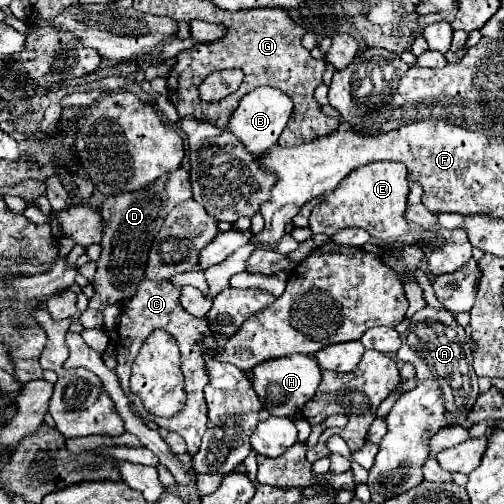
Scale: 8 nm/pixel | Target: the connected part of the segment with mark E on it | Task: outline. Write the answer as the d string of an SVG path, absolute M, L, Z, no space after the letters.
M369 163L351 171L331 193L325 193L323 201L313 209L309 217L309 227L313 233L333 235L341 227L363 227L371 233L379 245L393 245L403 239L409 225L403 217L409 193L409 179L403 163Z

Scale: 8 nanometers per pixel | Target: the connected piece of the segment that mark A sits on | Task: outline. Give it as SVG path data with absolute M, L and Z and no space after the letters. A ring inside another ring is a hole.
M425 307L417 311L411 317L409 329L401 335L401 349L397 351L397 357L403 361L411 361L417 371L417 387L413 391L407 391L399 397L399 401L393 405L393 409L387 415L387 435L383 437L379 445L379 453L375 457L375 465L369 471L369 489L371 489L371 499L377 503L383 503L389 497L401 495L405 489L413 489L423 481L421 467L425 459L429 457L429 437L433 437L439 429L447 425L461 425L473 407L477 395L479 395L479 385L477 385L477 375L473 371L473 355L471 349L467 347L465 341L465 329L457 325L453 313L447 309L433 309Z

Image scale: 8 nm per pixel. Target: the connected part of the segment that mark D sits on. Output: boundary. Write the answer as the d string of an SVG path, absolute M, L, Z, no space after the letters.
M179 167L171 175L165 175L163 179L157 179L153 189L141 189L125 195L107 197L107 201L101 207L101 215L107 221L107 227L101 241L103 251L97 259L97 273L93 279L95 295L89 299L91 309L103 311L107 305L113 305L121 299L129 299L137 291L137 283L145 279L149 247L155 235L159 233L165 217L175 205L191 197L193 191L189 183L189 173L183 167Z

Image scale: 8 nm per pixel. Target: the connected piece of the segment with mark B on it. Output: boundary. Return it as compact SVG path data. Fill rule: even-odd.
M257 87L255 91L247 93L241 99L241 103L233 111L227 127L233 135L237 135L237 139L245 145L245 149L249 153L261 155L267 149L271 149L273 145L277 145L277 139L289 121L291 109L293 109L293 103L283 91L277 91L275 87Z

